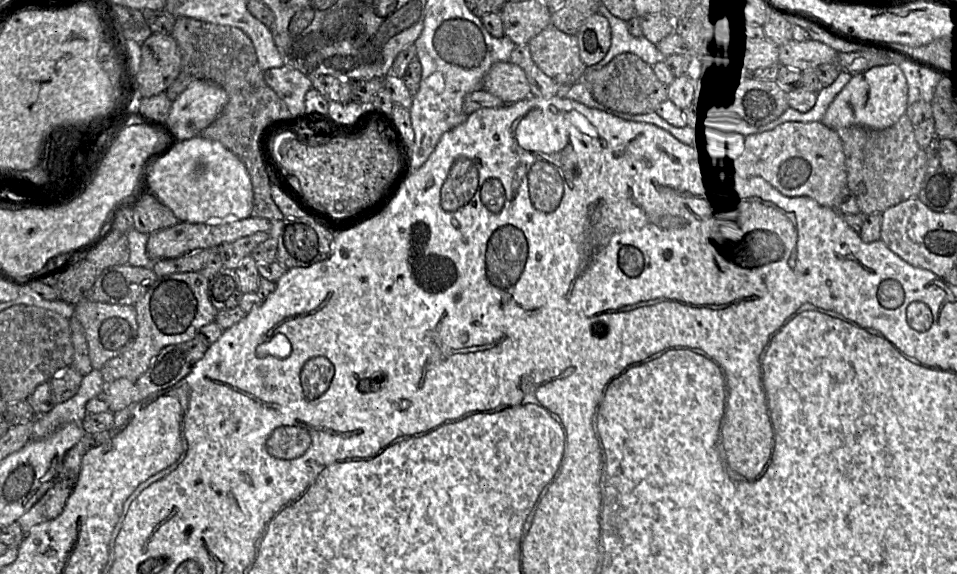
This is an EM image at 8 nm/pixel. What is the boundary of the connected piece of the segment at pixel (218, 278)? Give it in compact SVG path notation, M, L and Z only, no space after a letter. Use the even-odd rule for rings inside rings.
M222 268L208 280L208 296L218 311L239 306L242 295L235 269Z

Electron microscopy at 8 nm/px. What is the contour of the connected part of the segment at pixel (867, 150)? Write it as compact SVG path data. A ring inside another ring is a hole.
M906 115L881 130L864 126L836 129L845 155L847 192L855 198L862 215L883 213L900 202L918 196L928 166L925 149L917 143L914 129Z

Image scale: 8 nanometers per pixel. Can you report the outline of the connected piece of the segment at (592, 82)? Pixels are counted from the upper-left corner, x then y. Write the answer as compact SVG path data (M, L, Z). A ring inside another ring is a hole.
M625 52L615 56L600 70L592 70L591 68L593 66L594 65L589 67L586 66L586 70L582 75L580 82L584 83L595 101L608 108L626 114L647 114L655 112L657 106L668 99L668 86L659 81L651 65L645 63L640 57L633 53Z

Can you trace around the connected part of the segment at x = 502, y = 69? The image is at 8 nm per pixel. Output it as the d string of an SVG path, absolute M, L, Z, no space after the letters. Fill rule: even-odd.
M498 62L491 67L483 79L482 90L501 99L504 104L530 97L530 85L524 71L509 62Z

